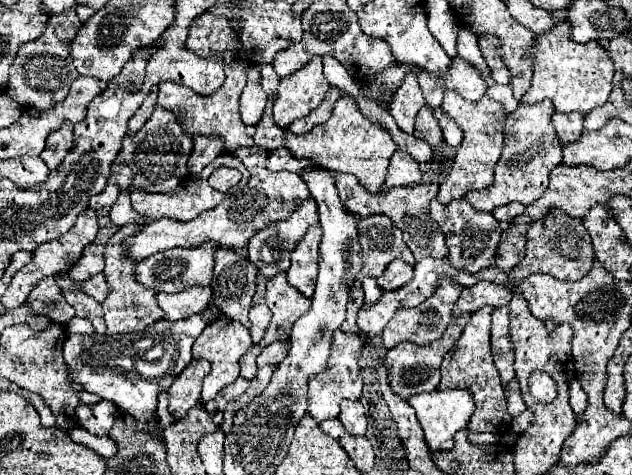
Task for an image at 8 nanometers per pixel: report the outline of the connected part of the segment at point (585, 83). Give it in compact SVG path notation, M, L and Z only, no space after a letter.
M560 21L548 33L538 35L538 43L530 49L530 55L534 59L534 77L532 87L522 97L524 103L532 105L544 99L552 99L556 111L560 113L578 111L586 115L608 101L614 75L612 59L598 41L590 41L586 45L572 41L566 21Z

